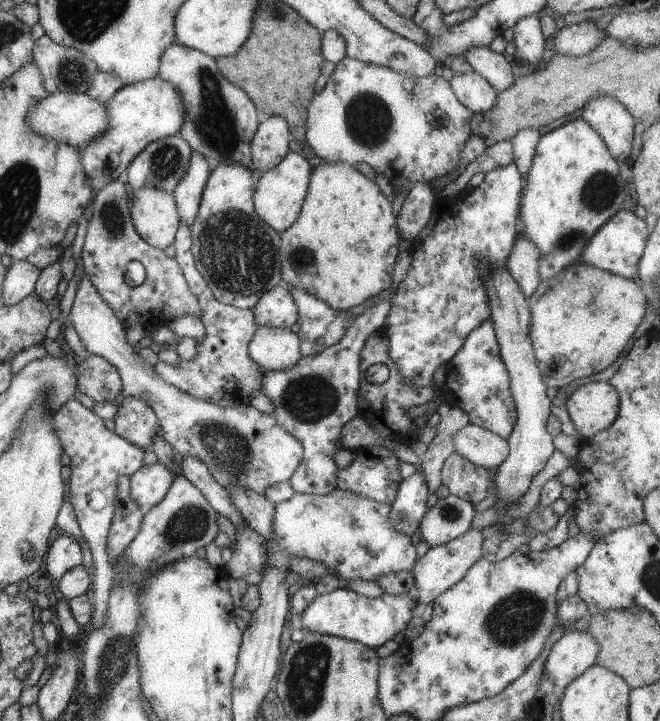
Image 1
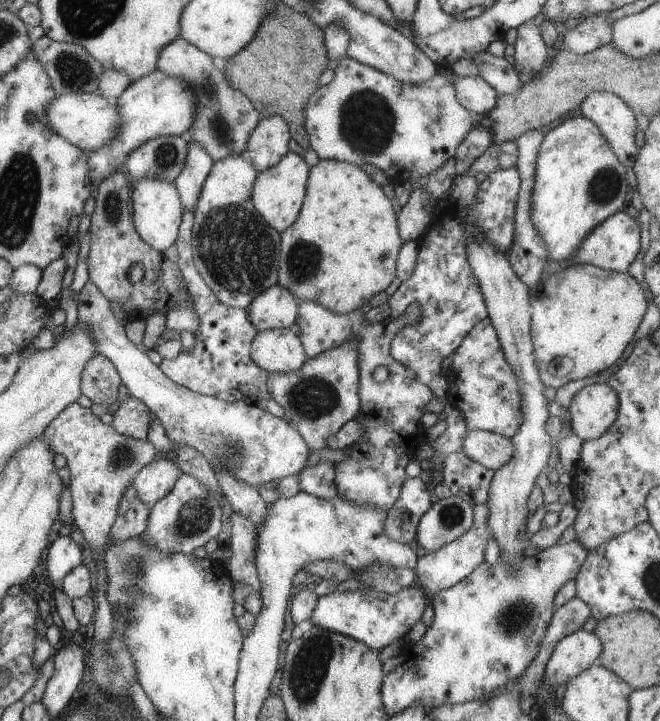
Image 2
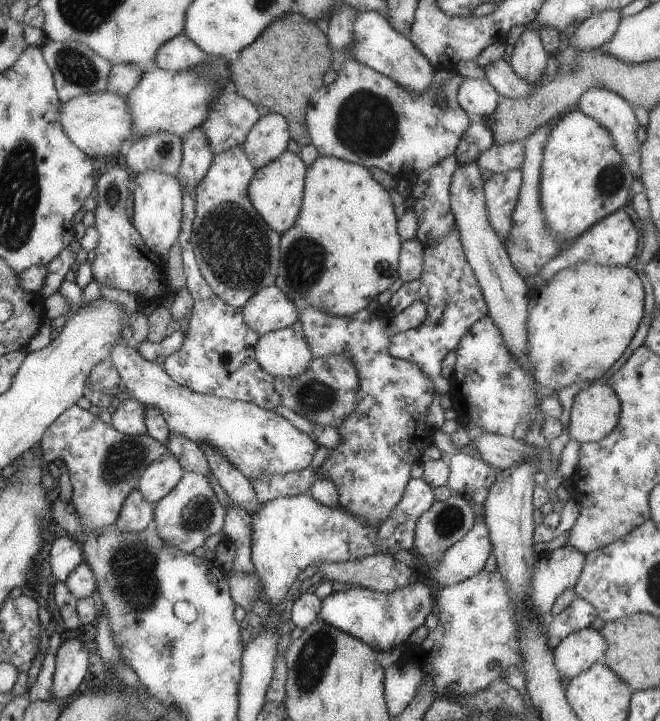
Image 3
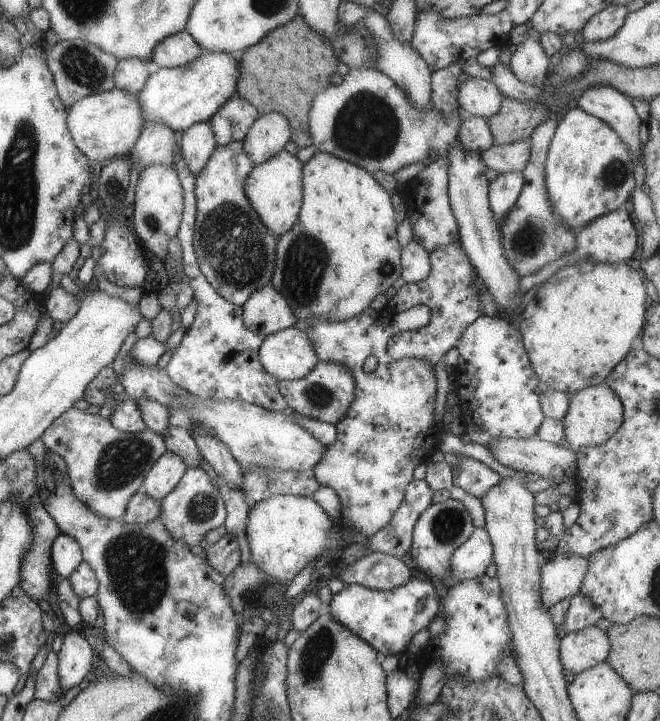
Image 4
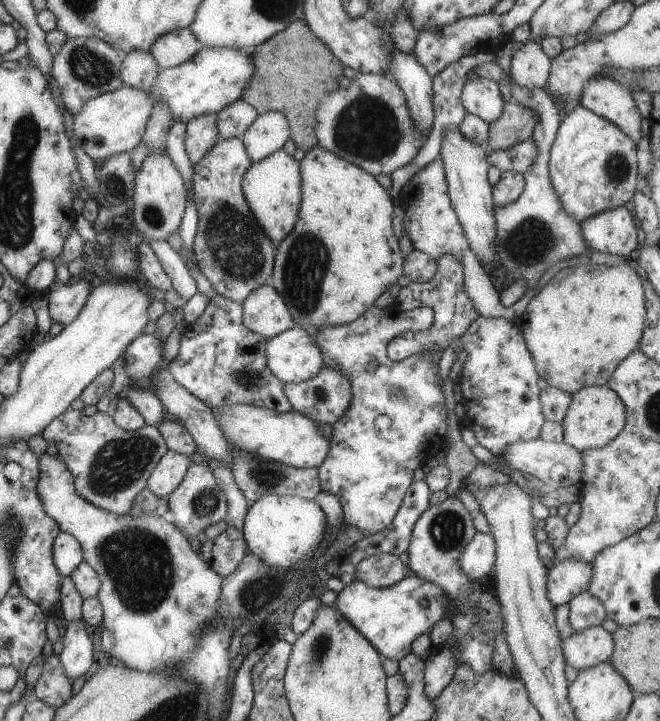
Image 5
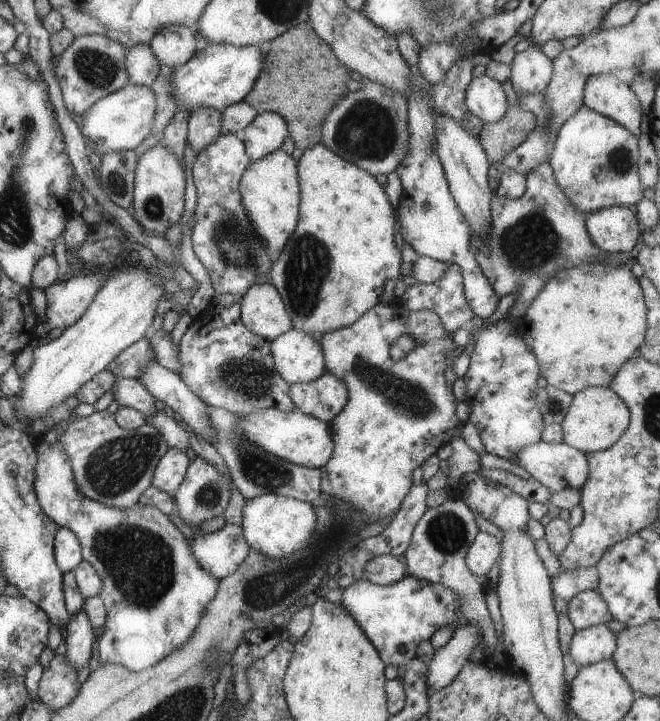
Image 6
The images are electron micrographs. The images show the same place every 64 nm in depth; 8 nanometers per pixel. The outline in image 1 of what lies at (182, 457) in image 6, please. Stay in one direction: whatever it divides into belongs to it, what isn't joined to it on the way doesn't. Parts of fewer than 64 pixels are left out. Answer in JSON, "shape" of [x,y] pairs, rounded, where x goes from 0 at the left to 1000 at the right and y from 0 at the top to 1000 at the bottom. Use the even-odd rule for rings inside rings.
{"shape":[[[241,642],[212,648],[197,663],[200,691],[224,707],[252,688],[267,663],[256,646]]]}

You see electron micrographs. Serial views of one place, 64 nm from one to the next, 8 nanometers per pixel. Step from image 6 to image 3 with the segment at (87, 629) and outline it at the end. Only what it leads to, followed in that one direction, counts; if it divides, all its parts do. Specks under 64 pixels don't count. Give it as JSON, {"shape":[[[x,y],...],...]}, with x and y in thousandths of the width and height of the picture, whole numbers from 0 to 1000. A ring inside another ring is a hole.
{"shape":[[[106,885],[83,904],[83,933],[76,969],[100,969],[129,942],[136,904],[118,885]]]}

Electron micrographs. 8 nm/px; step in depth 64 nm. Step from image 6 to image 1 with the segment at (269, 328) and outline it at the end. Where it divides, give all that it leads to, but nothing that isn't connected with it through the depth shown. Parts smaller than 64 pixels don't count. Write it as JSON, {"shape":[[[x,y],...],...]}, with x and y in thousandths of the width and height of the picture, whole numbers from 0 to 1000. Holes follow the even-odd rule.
{"shape":[[[429,393],[402,405],[383,431],[391,454],[439,456],[452,441],[450,422]]]}

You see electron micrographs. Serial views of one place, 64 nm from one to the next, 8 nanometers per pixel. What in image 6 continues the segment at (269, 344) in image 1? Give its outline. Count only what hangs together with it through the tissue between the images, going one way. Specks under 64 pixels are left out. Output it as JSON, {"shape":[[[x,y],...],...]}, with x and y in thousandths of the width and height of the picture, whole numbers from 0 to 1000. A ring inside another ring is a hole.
{"shape":[[[442,454],[411,474],[417,515],[439,534],[477,528],[495,516],[489,480]]]}

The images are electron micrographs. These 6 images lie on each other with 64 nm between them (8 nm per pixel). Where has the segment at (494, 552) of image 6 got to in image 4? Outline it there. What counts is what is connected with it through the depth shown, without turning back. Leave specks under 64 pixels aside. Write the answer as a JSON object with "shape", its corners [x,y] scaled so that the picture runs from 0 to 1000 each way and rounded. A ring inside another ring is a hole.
{"shape":[[[720,732],[709,749],[695,757],[683,774],[683,798],[695,807],[732,798],[747,777],[747,755],[733,732]]]}

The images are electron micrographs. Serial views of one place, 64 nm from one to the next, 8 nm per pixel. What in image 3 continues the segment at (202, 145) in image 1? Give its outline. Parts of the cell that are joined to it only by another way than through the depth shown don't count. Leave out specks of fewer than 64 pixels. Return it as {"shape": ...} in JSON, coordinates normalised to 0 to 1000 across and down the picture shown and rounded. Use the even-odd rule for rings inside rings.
{"shape":[[[277,44],[239,65],[235,86],[242,96],[280,98],[314,90],[318,79]],[[338,121],[305,172],[324,214],[367,204],[377,180],[395,158],[353,121]]]}

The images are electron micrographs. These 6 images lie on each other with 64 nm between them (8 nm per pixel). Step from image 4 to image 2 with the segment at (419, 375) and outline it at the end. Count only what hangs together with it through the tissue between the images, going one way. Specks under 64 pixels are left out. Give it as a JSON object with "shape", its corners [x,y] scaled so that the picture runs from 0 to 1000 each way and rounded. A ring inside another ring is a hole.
{"shape":[[[455,417],[452,422],[450,448],[456,455],[453,467],[467,495],[479,495],[486,488],[512,483],[532,467],[542,469],[547,559],[536,583],[550,591],[552,599],[539,613],[520,621],[523,638],[505,642],[508,671],[518,692],[542,700],[567,700],[573,706],[589,709],[603,693],[612,667],[620,662],[615,645],[627,637],[635,619],[650,614],[636,580],[642,574],[642,563],[659,546],[591,488],[597,465],[606,456],[630,448],[638,440],[638,427],[633,420],[624,420],[603,441],[588,438],[580,447],[555,451],[553,434],[547,429],[509,436],[476,417]],[[573,508],[582,508],[588,513],[588,523],[577,530],[571,530],[565,520]]]}

